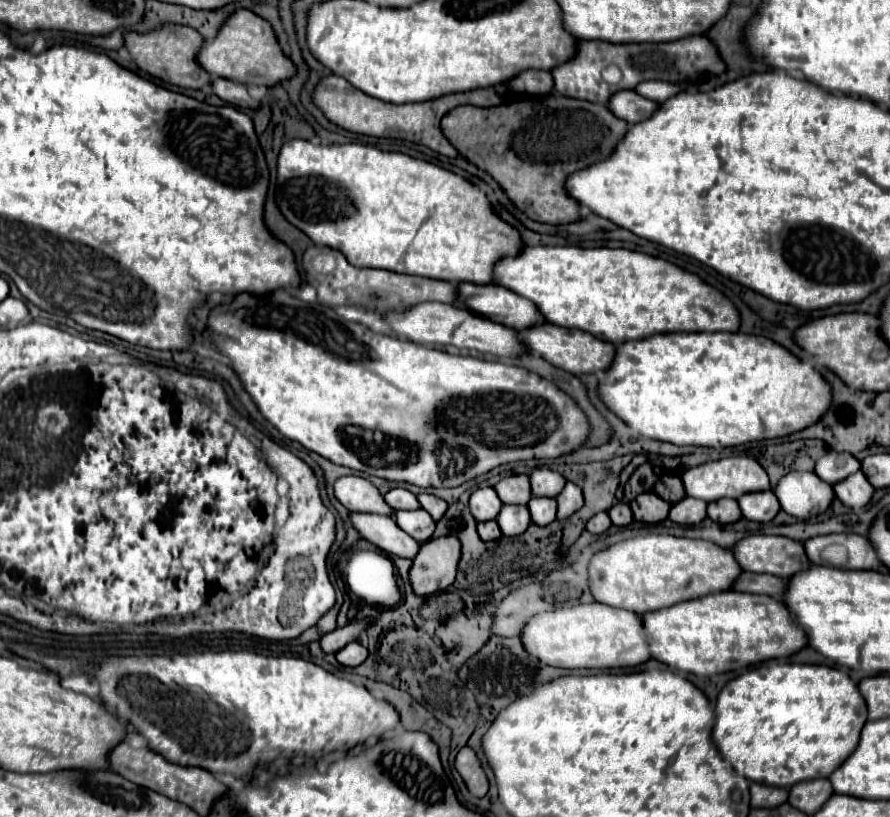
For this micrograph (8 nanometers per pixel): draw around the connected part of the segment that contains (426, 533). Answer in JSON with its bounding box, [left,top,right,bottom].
[395,509,435,541]

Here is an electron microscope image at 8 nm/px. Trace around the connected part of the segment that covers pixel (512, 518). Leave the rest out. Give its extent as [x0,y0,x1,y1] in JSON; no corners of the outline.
[497,505,531,537]

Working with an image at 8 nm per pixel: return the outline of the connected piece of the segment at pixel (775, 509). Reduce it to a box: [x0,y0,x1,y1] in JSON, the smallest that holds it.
[739,491,781,523]

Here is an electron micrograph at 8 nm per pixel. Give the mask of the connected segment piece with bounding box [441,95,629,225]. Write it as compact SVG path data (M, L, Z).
M551 95L543 101L535 101L535 99L517 101L493 109L461 105L443 117L441 129L443 135L457 147L457 151L477 167L491 173L495 181L507 191L511 201L533 221L565 225L565 223L575 223L583 217L581 205L565 189L567 177L575 171L581 171L593 163L601 163L607 157L611 157L617 145L621 143L621 139L625 137L625 133L629 131L629 123L615 117L611 109L605 105Z

